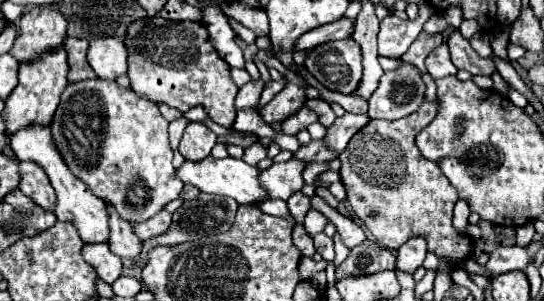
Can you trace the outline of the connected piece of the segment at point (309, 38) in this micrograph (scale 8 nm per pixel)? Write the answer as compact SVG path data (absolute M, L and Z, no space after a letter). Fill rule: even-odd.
M343 16L335 22L317 26L315 30L303 34L303 38L299 38L299 42L297 42L297 50L309 50L309 48L315 48L317 44L323 44L323 42L349 38L353 34L353 30L355 30L355 18Z

